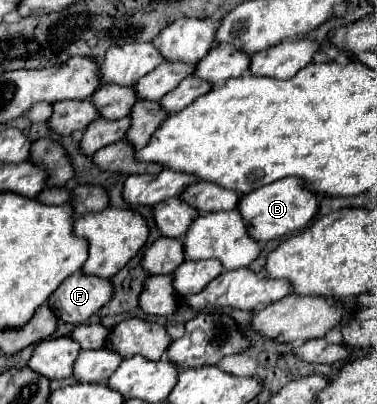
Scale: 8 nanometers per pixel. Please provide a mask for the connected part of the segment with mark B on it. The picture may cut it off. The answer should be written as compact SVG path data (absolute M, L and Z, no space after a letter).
M298 178L276 180L268 186L252 190L246 196L240 196L240 200L238 200L238 212L246 224L248 236L262 244L268 240L274 240L274 238L282 238L282 236L300 232L312 220L316 210L318 210L316 194L306 190L302 186L302 180L298 180Z

